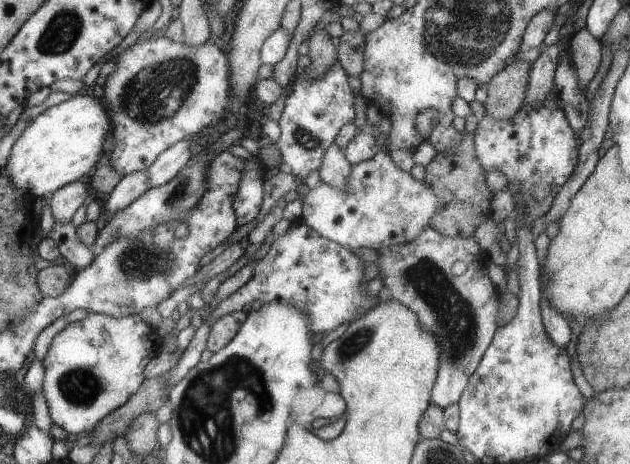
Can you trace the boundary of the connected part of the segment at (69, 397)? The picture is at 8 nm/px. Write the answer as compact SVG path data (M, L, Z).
M89 312L83 320L69 322L54 336L44 359L43 395L53 423L73 437L92 432L135 393L145 365L155 355L157 335L137 314L119 319Z

